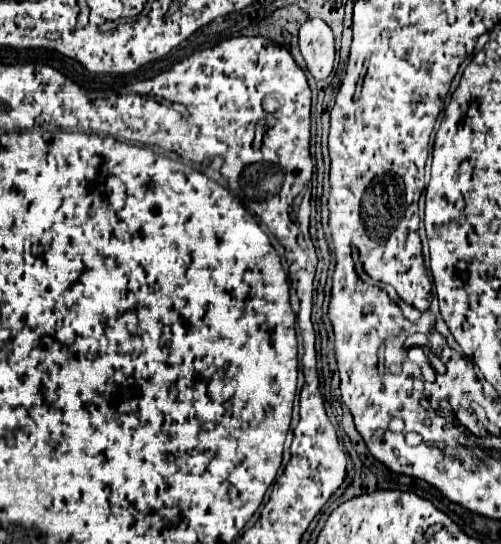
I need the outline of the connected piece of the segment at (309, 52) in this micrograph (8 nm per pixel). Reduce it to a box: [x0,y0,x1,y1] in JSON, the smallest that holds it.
[300,19,334,81]

